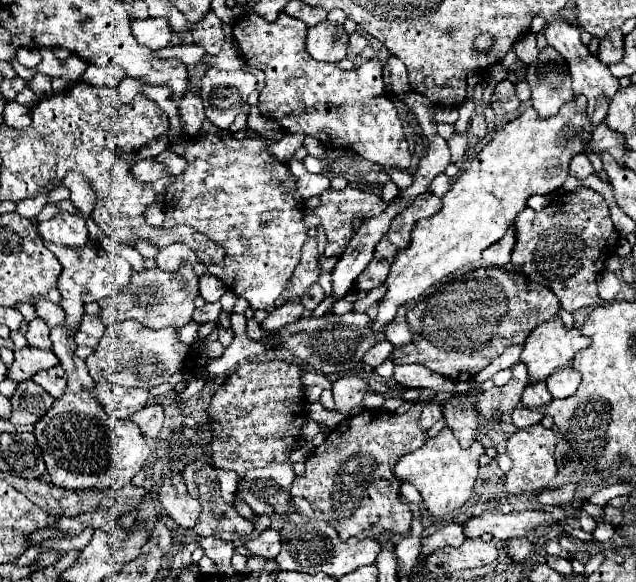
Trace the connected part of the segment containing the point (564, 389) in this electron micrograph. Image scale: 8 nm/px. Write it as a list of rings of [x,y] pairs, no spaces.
[[[563,368],[559,372],[553,372],[545,382],[553,398],[569,398],[577,390],[581,374],[577,374],[573,368]]]

